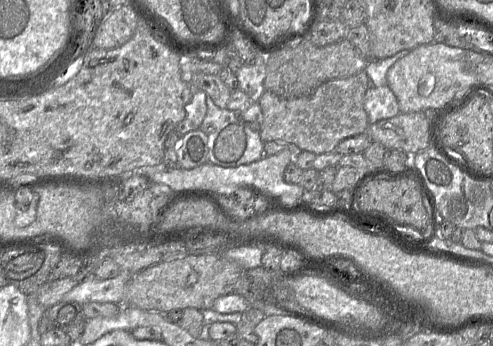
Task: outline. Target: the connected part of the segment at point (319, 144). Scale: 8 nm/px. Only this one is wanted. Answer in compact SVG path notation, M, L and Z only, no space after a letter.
M364 70L346 77L331 79L316 88L311 95L297 98L283 98L265 90L257 101L262 114L260 137L265 142L287 142L295 151L306 150L316 155L334 152L338 143L345 138L365 133L369 126L369 120L364 109L364 96L372 85L372 81Z

